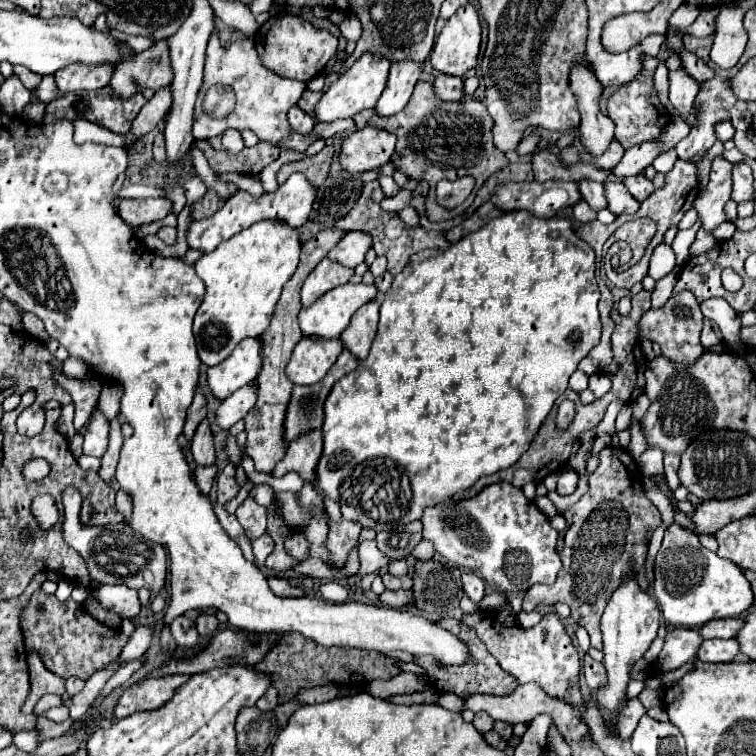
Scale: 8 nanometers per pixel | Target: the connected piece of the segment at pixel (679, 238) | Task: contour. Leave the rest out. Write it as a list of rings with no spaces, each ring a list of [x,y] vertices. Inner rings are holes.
[[[697,221],[693,227],[678,231],[673,243],[672,243],[672,249],[675,252],[676,256],[676,265],[678,267],[685,266],[685,263],[689,261],[690,255],[689,255],[689,247],[693,243],[696,237],[696,233],[701,227],[701,221]]]

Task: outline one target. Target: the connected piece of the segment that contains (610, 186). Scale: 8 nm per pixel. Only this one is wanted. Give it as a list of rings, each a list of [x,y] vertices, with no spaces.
[[[605,183],[605,195],[609,201],[609,211],[615,215],[633,215],[639,209],[639,201],[625,191],[623,183]]]

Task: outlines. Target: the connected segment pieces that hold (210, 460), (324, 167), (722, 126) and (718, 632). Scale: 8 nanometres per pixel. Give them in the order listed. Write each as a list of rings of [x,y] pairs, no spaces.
[[[205,419],[197,431],[195,431],[195,437],[193,437],[193,443],[191,443],[191,451],[193,451],[193,457],[195,457],[195,463],[197,465],[213,465],[215,463],[215,453],[213,453],[213,433],[209,429],[209,421]]]
[[[327,145],[321,153],[313,155],[313,157],[307,157],[303,161],[297,161],[297,163],[289,163],[289,165],[283,165],[277,173],[277,183],[283,185],[291,173],[303,173],[307,177],[307,181],[317,189],[323,179],[327,177],[329,173],[329,165],[331,165],[331,157],[333,157],[333,147]]]
[[[721,121],[721,123],[715,125],[715,137],[717,137],[719,141],[733,139],[733,133],[735,133],[735,129],[733,129],[733,125],[727,123],[727,121]]]
[[[731,617],[731,619],[715,619],[711,623],[705,623],[699,631],[699,635],[703,639],[713,639],[713,637],[721,637],[721,639],[731,639],[739,627],[743,627],[743,619]]]

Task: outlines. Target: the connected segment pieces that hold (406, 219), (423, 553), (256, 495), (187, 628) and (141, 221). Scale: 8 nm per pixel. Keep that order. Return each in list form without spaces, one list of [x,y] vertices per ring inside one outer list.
[[[403,207],[401,211],[397,211],[397,215],[399,215],[399,219],[401,219],[405,225],[419,225],[419,215],[417,215],[417,211],[411,209],[411,207]]]
[[[423,539],[417,546],[415,546],[411,555],[414,556],[416,560],[428,561],[432,559],[434,553],[435,549],[433,543]]]
[[[259,483],[259,485],[253,485],[249,489],[249,495],[255,499],[255,503],[263,505],[263,507],[269,507],[271,501],[273,501],[273,491],[267,483]]]
[[[179,615],[169,627],[171,627],[171,633],[173,633],[177,645],[181,645],[181,647],[193,647],[199,639],[199,633],[195,629],[193,619],[187,619],[187,617]]]
[[[123,199],[117,207],[121,219],[129,227],[141,227],[153,223],[171,213],[171,205],[165,199]]]

